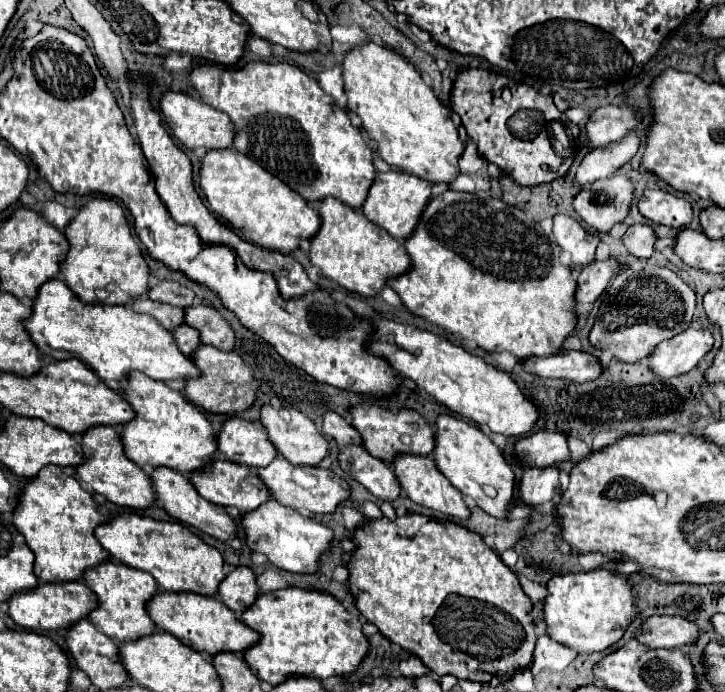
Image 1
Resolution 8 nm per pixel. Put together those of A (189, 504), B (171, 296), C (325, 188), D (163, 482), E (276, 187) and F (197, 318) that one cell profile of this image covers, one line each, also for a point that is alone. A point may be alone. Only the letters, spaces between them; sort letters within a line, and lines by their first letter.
A D
B
C
E
F

